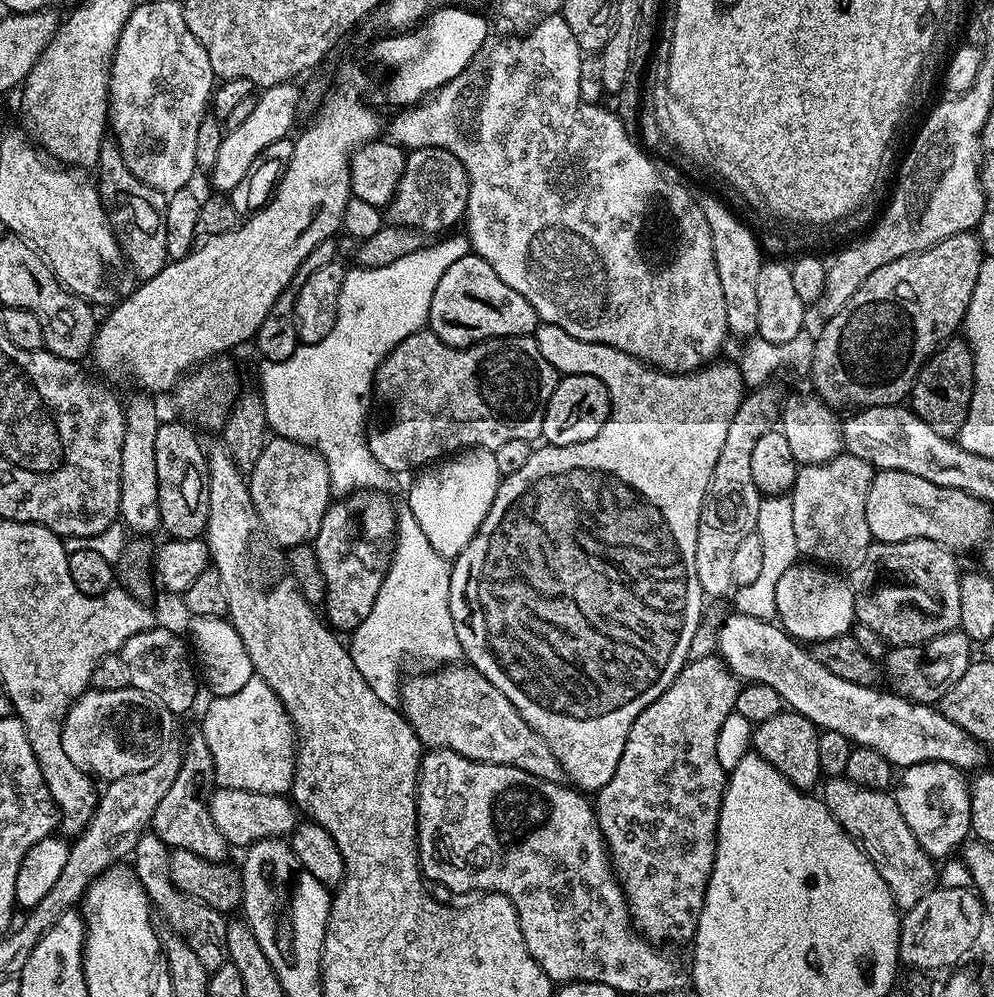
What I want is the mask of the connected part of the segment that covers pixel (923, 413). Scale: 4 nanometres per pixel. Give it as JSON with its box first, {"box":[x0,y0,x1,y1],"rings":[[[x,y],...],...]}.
{"box":[910,338,976,440],"rings":[[[949,338],[920,367],[910,393],[910,407],[918,418],[922,418],[922,422],[926,422],[926,426],[930,426],[930,430],[934,430],[934,434],[942,434],[942,438],[947,440],[956,440],[962,422],[966,422],[974,389],[976,358],[972,354],[972,347],[963,338]]]}

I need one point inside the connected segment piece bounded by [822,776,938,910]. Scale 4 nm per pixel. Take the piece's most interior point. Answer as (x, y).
(870, 818)

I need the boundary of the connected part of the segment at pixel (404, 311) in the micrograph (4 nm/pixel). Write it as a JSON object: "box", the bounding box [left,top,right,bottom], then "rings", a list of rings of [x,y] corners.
{"box":[258,235,470,494],"rings":[[[445,235],[437,244],[429,243],[390,266],[362,268],[352,266],[342,278],[342,290],[338,294],[338,314],[334,318],[334,330],[322,338],[322,342],[300,344],[282,362],[264,362],[260,368],[258,391],[264,399],[264,409],[268,419],[268,428],[287,440],[315,448],[326,462],[330,474],[332,491],[336,494],[362,492],[365,490],[384,490],[389,486],[390,474],[380,465],[378,458],[370,454],[366,421],[370,415],[372,390],[376,383],[376,373],[380,364],[410,334],[421,331],[428,323],[430,298],[434,298],[434,289],[438,281],[458,258],[469,255],[470,245],[467,235]]]}

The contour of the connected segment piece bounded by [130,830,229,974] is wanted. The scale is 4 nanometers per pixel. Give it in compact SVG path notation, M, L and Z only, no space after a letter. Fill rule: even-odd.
M145 831L136 843L136 849L132 851L130 857L131 867L134 869L140 884L148 896L149 905L155 906L165 916L167 927L194 950L194 955L202 961L202 966L211 974L215 968L229 963L228 947L226 946L226 930L228 920L225 913L214 910L206 906L206 902L198 902L198 898L190 898L190 894L182 894L174 886L170 878L170 849L162 838L156 836L155 832ZM157 904L157 905L156 905Z

